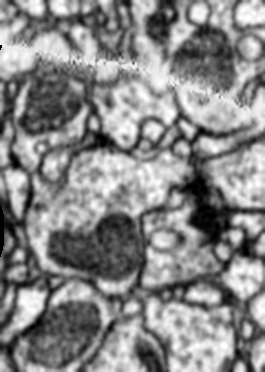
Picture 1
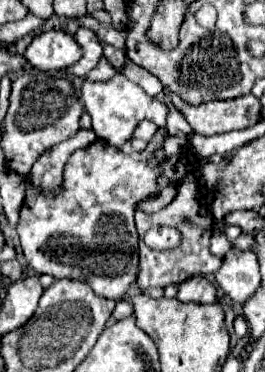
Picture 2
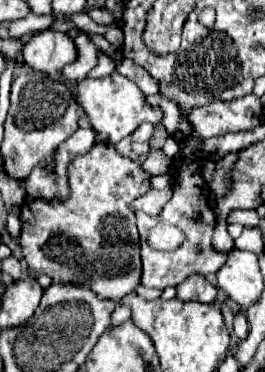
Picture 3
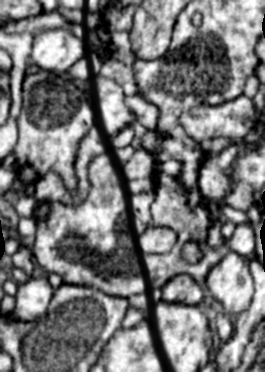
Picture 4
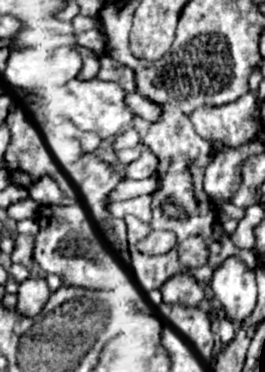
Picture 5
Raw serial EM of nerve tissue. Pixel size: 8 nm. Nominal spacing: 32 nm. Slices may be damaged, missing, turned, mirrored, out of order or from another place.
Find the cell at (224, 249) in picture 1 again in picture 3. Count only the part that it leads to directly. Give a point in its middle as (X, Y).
(221, 241)

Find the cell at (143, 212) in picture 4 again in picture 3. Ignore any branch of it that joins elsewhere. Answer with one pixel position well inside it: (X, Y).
(151, 203)

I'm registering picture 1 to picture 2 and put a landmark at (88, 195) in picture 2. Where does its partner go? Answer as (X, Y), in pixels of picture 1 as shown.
(95, 197)

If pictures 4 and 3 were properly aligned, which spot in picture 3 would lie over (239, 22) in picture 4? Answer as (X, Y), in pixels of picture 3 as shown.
(250, 20)

